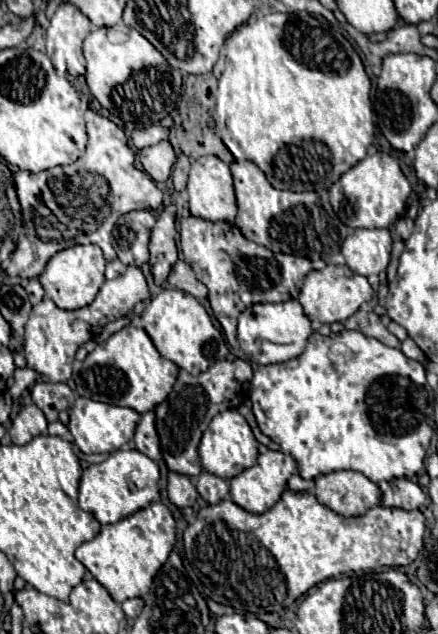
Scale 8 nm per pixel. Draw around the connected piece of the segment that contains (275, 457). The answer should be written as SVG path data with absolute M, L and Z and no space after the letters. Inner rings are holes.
M268 450L258 456L258 462L252 468L240 472L238 476L234 476L230 480L230 496L240 508L244 508L252 514L262 514L262 512L270 510L280 500L280 496L288 484L288 478L294 472L296 472L296 460L290 454Z

